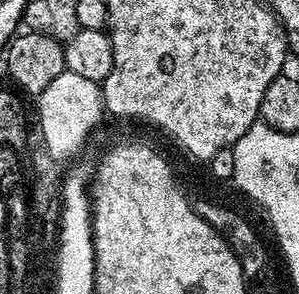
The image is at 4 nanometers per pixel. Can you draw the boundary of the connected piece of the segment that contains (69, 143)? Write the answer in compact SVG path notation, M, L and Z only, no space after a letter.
M65 70L38 94L39 125L45 143L44 150L57 162L73 156L85 143L89 133L100 123L105 115L104 96L98 82L86 79L83 75Z

